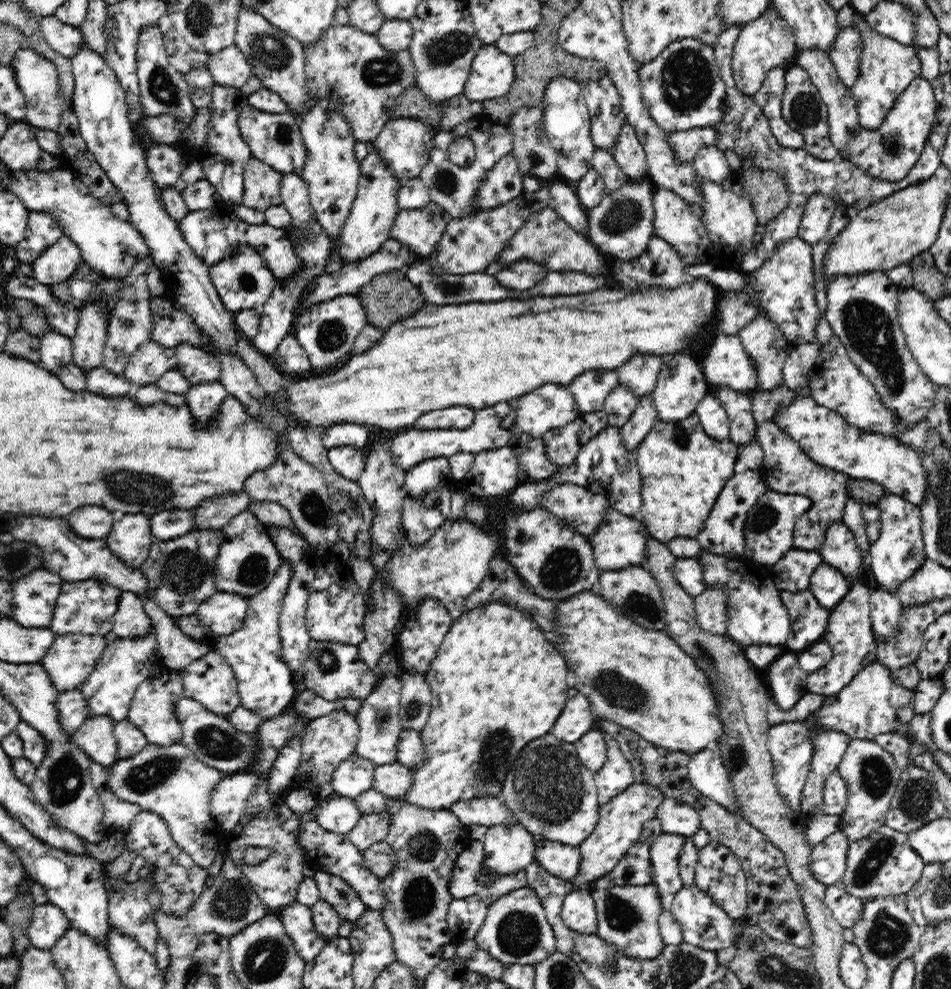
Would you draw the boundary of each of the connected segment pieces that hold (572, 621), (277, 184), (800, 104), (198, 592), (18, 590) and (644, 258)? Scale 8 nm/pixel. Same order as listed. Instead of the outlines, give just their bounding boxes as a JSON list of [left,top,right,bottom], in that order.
[[546,590,724,755],[242,157,283,212],[781,64,840,161],[139,529,222,616],[11,568,63,629],[609,235,694,290]]

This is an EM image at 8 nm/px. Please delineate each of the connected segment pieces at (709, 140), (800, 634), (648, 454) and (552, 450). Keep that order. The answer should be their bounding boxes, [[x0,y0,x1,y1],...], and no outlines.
[[668,127,718,163],[779,589,830,652],[635,412,739,543],[542,410,609,466]]

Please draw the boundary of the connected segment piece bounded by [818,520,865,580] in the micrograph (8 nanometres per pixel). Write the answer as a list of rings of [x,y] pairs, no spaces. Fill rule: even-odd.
[[[841,520],[830,524],[818,552],[822,555],[823,562],[850,580],[862,572],[865,554],[858,549],[854,534]]]

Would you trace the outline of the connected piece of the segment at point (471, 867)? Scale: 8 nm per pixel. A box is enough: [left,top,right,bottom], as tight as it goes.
[448,840,529,904]

